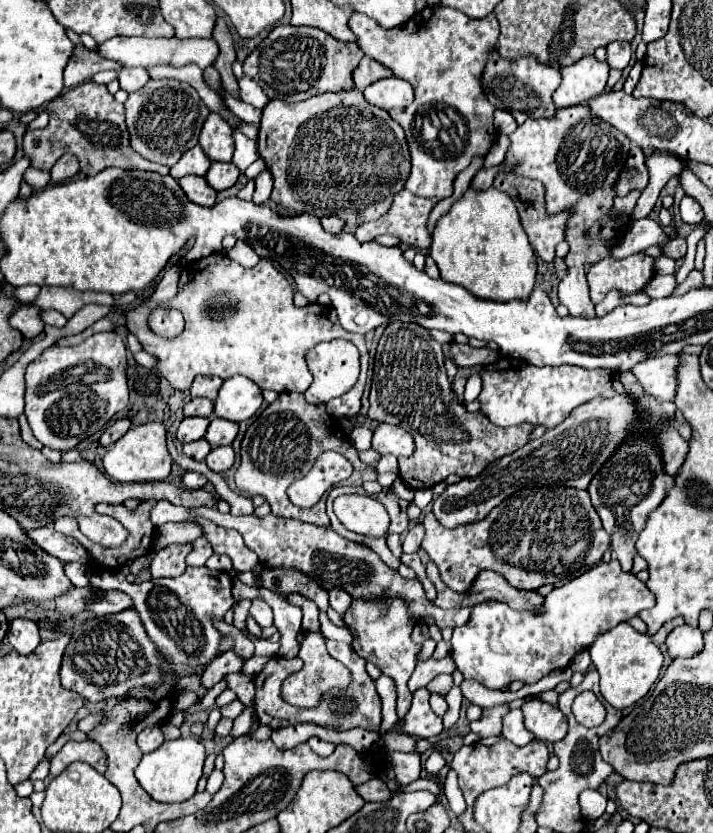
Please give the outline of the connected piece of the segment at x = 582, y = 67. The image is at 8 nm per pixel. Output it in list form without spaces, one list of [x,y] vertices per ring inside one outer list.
[[[576,61],[562,69],[562,83],[554,93],[554,105],[558,109],[586,103],[606,89],[608,63],[600,61]]]

